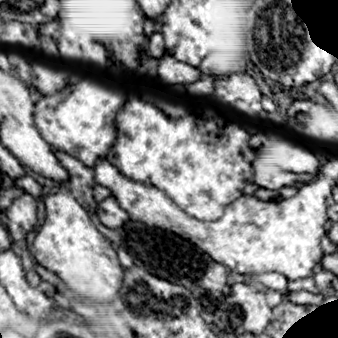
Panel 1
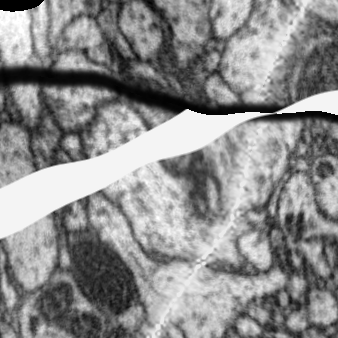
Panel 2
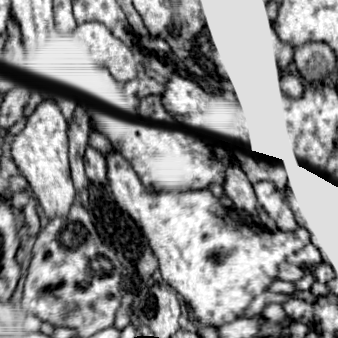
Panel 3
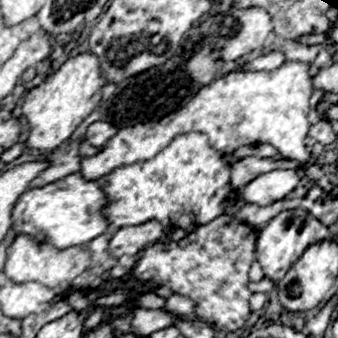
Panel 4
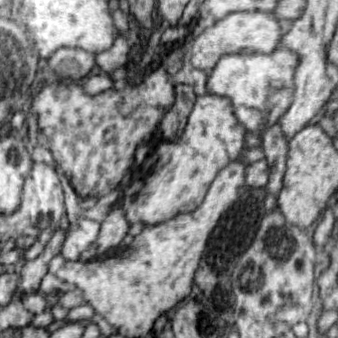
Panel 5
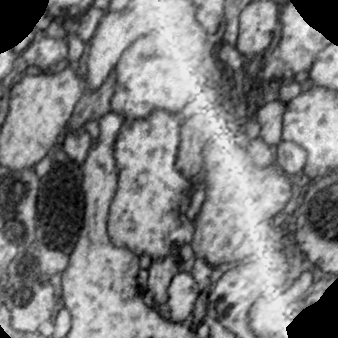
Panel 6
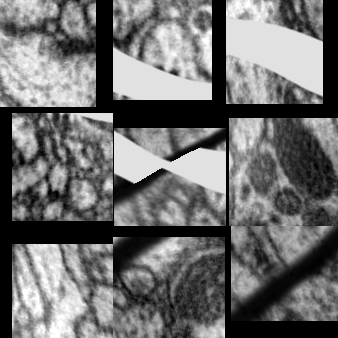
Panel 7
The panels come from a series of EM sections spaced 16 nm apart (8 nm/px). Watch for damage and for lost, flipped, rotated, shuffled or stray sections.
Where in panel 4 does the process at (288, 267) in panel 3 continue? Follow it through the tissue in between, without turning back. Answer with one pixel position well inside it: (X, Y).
(323, 132)

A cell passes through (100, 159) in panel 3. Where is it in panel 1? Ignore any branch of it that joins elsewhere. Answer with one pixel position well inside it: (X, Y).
(109, 210)

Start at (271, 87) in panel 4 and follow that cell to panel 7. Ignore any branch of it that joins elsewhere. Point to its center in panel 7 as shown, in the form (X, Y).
(43, 80)

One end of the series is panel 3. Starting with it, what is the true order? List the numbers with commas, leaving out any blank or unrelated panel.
3, 5, 7, 2, 6, 1, 4

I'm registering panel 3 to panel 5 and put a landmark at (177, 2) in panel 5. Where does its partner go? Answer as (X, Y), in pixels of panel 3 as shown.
(149, 11)

